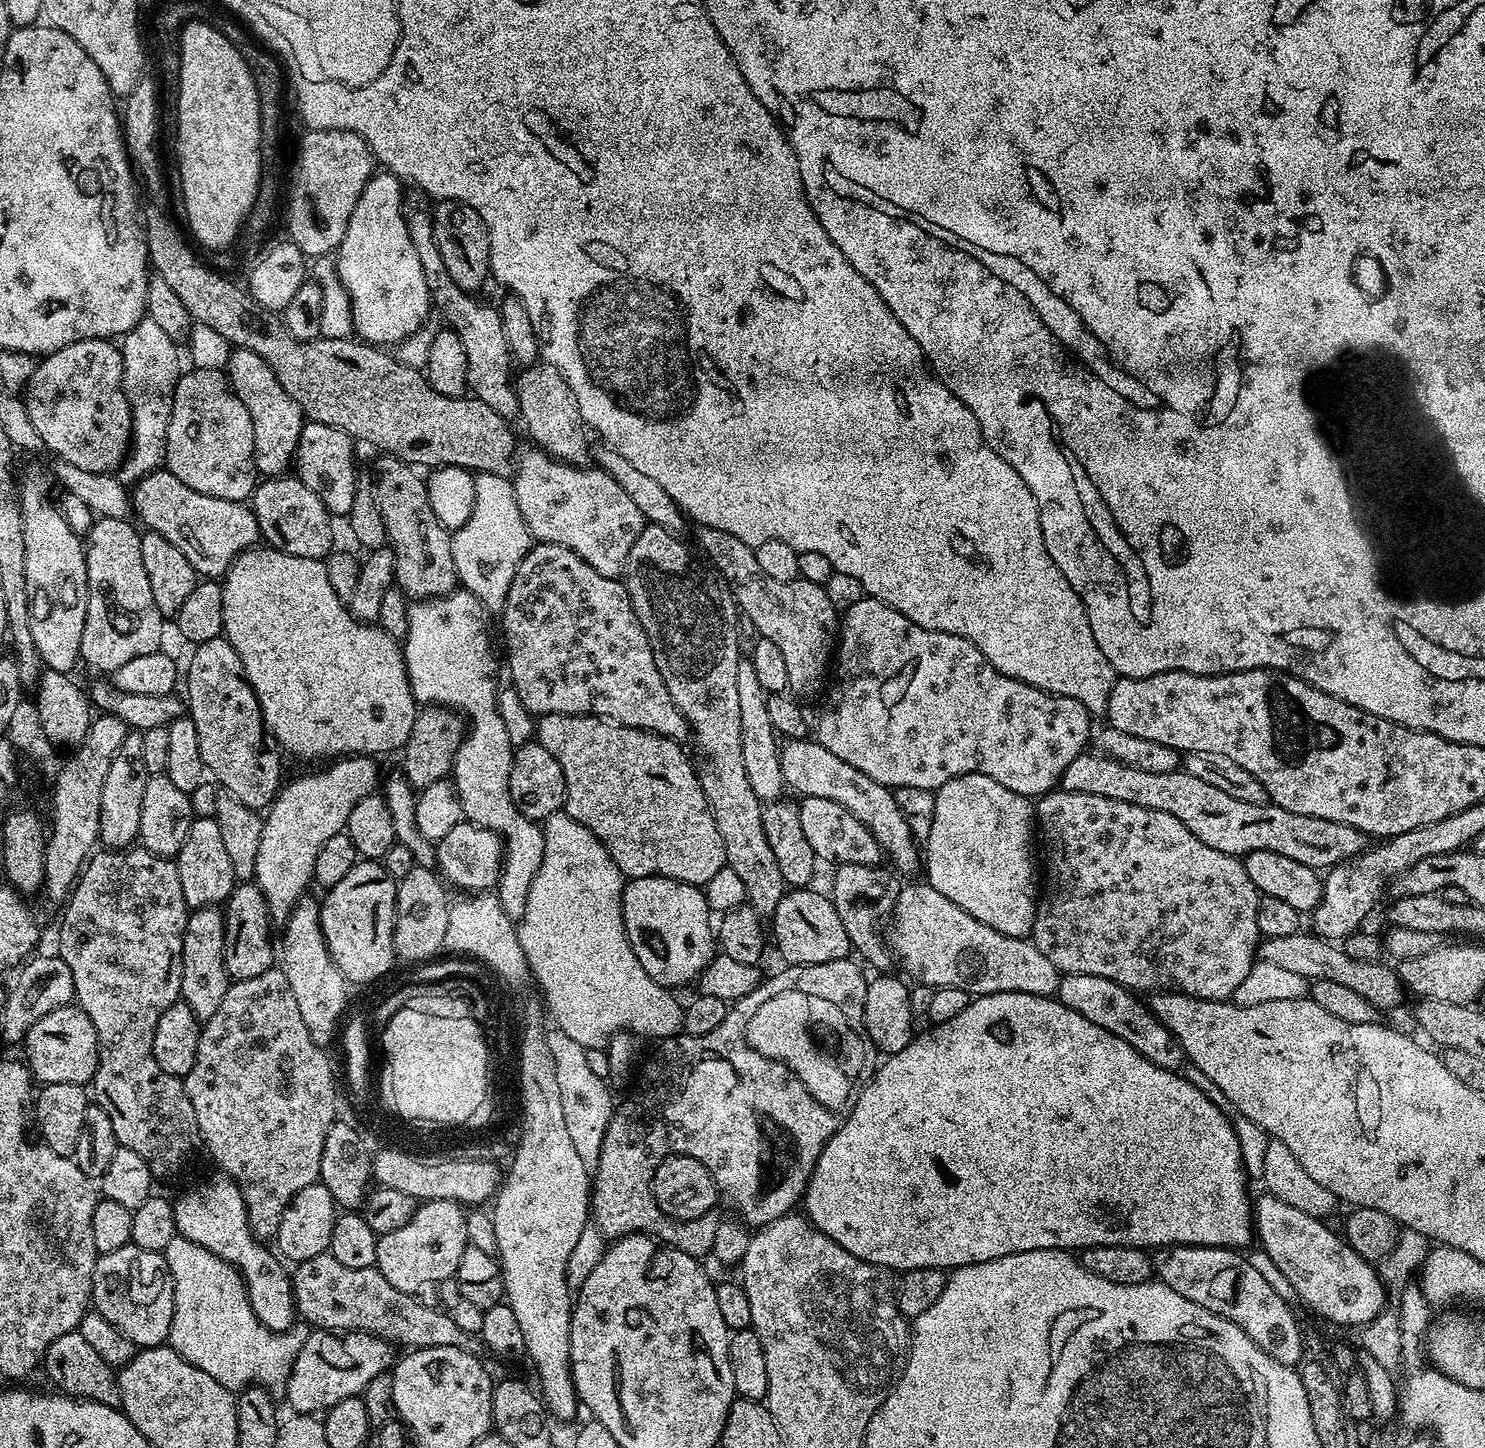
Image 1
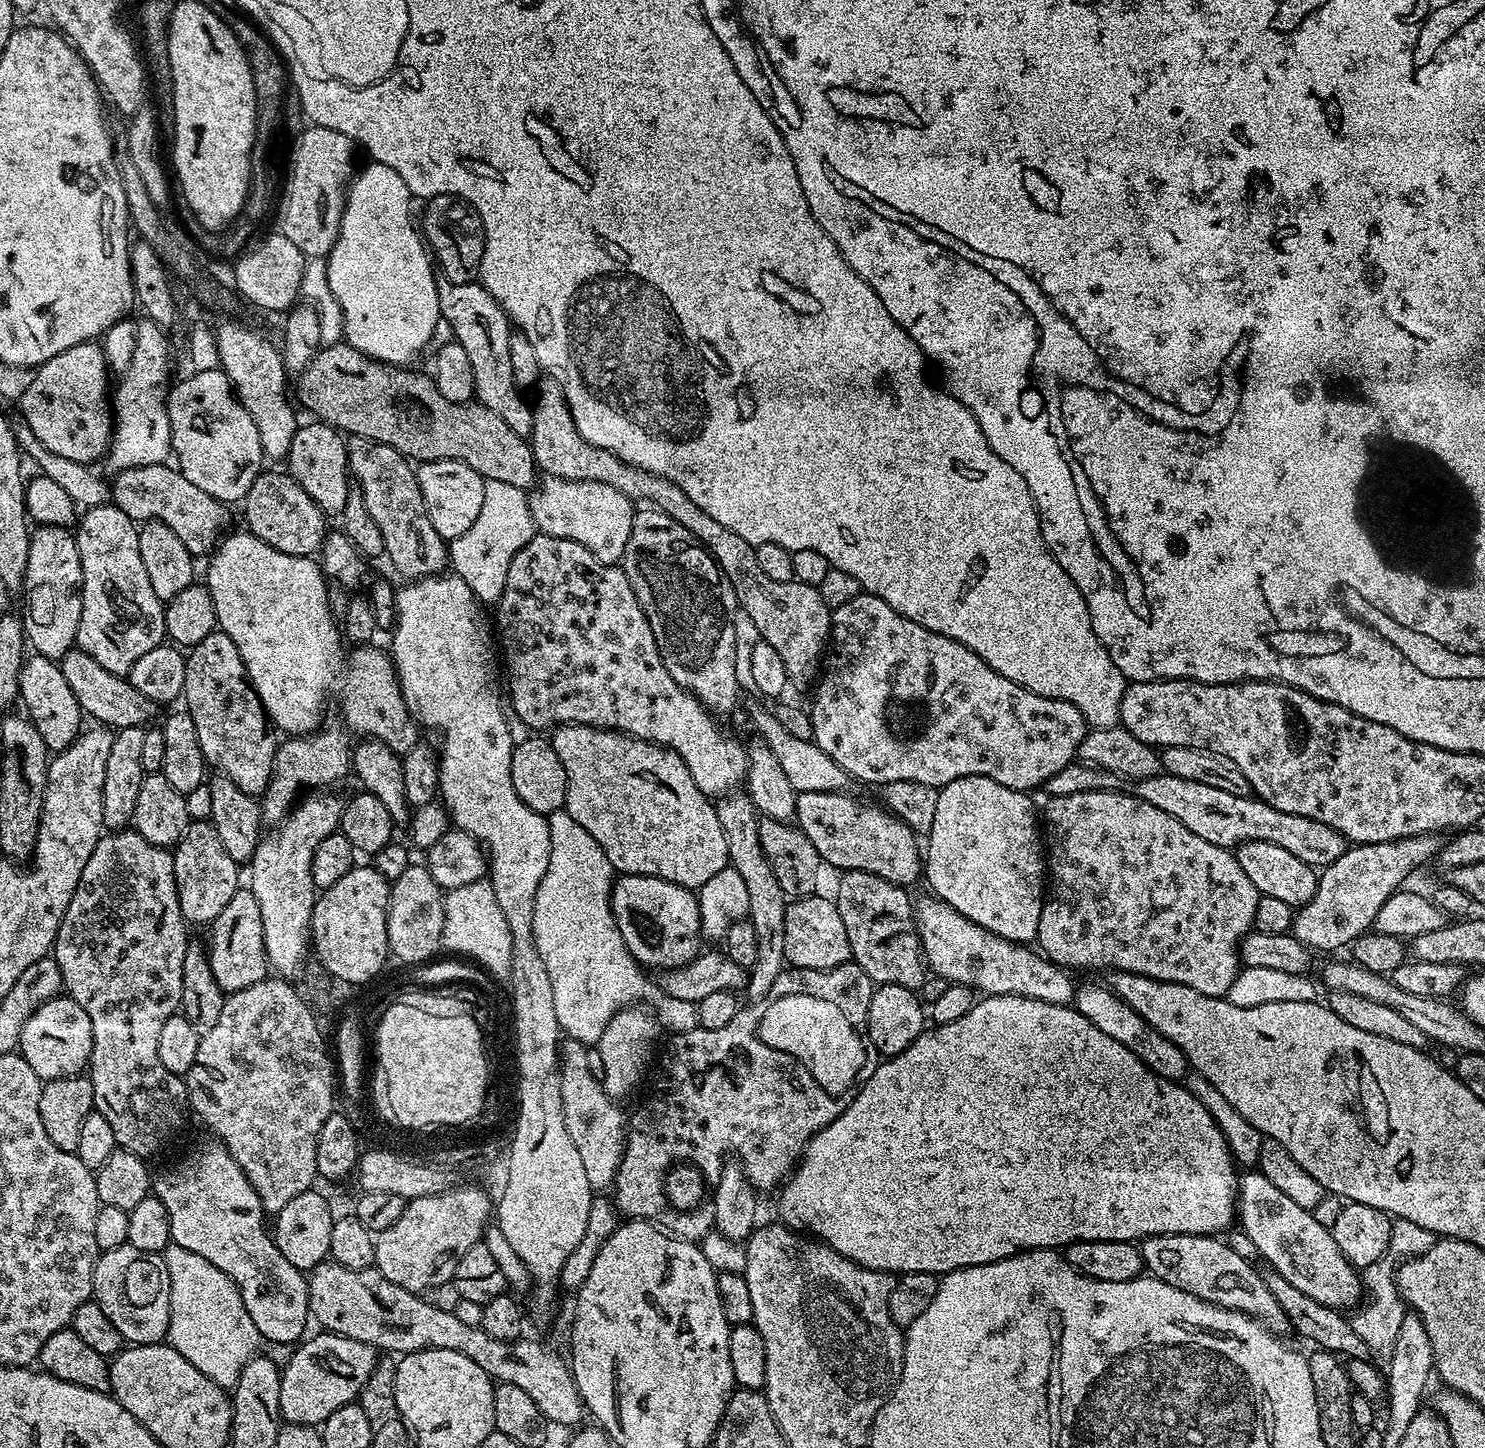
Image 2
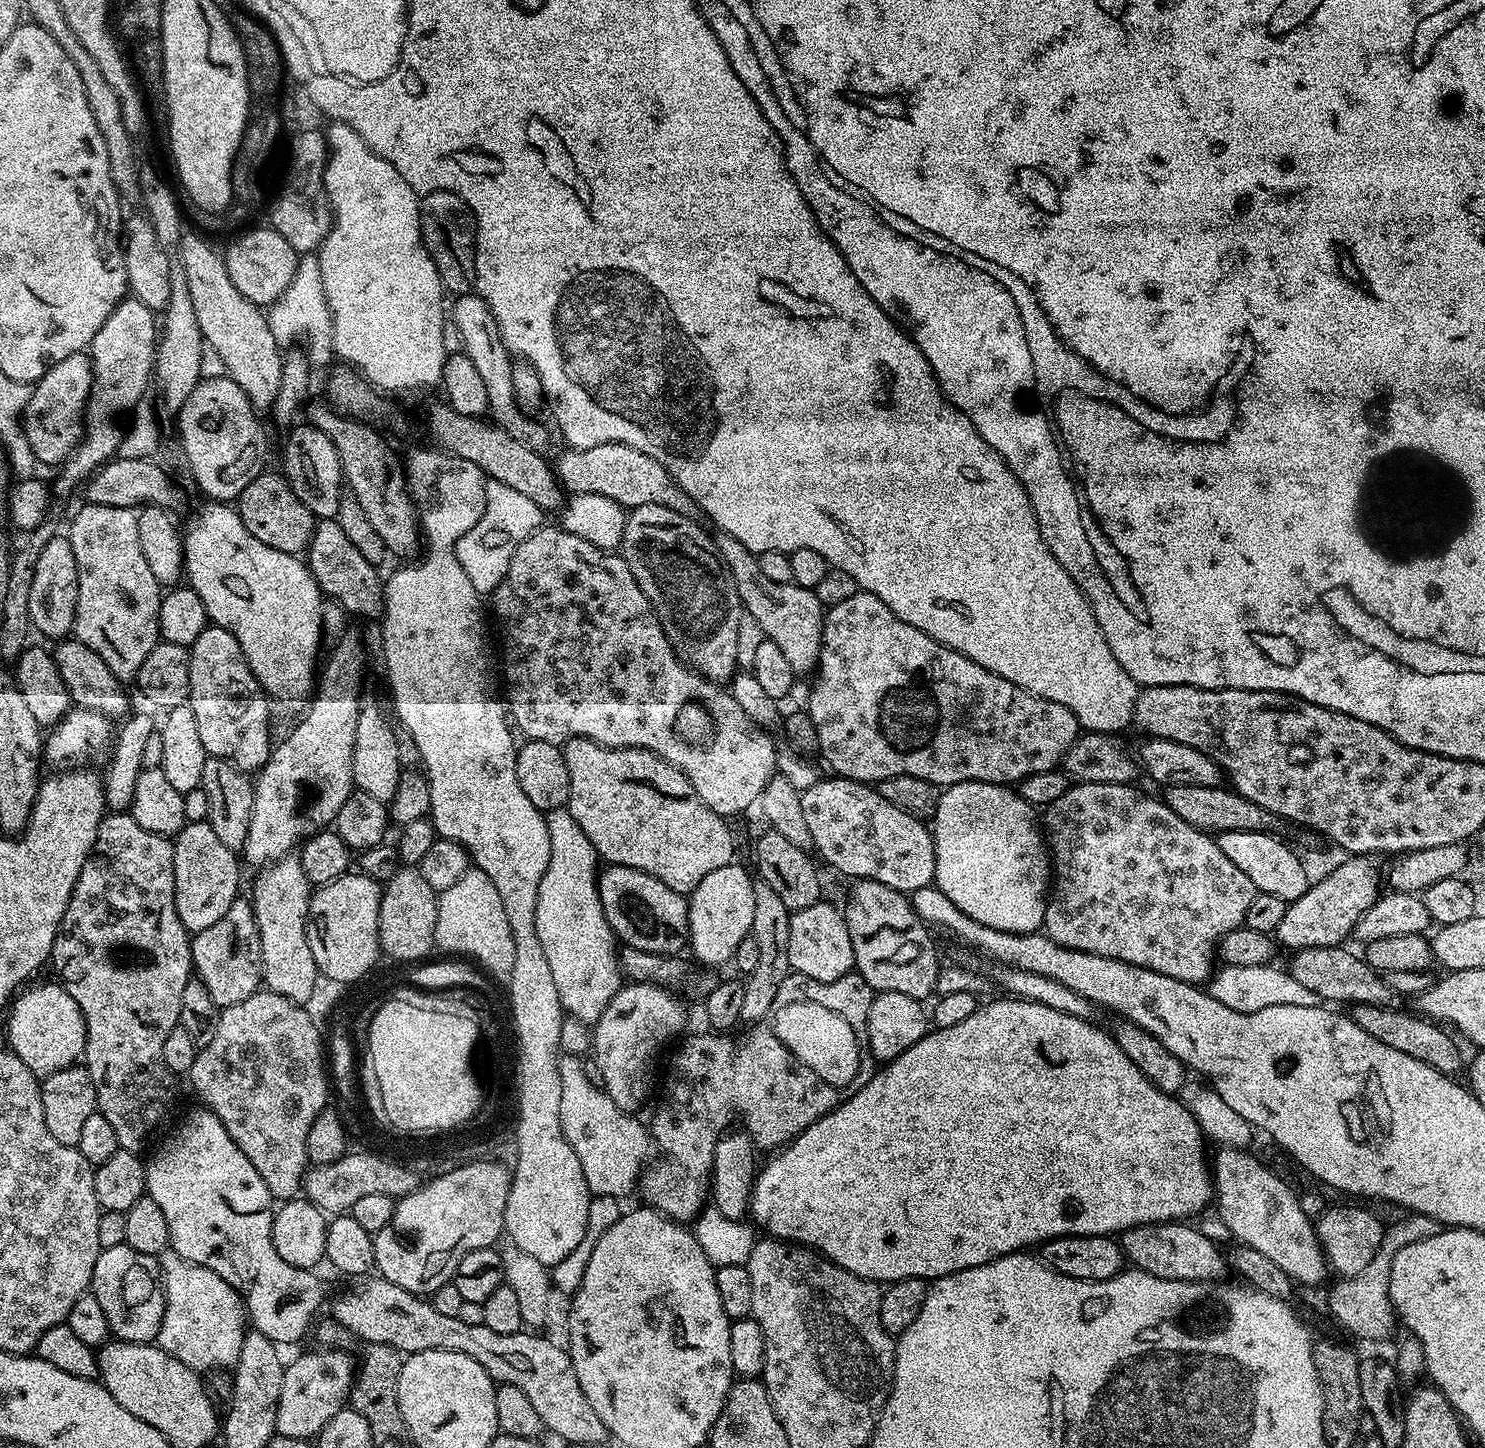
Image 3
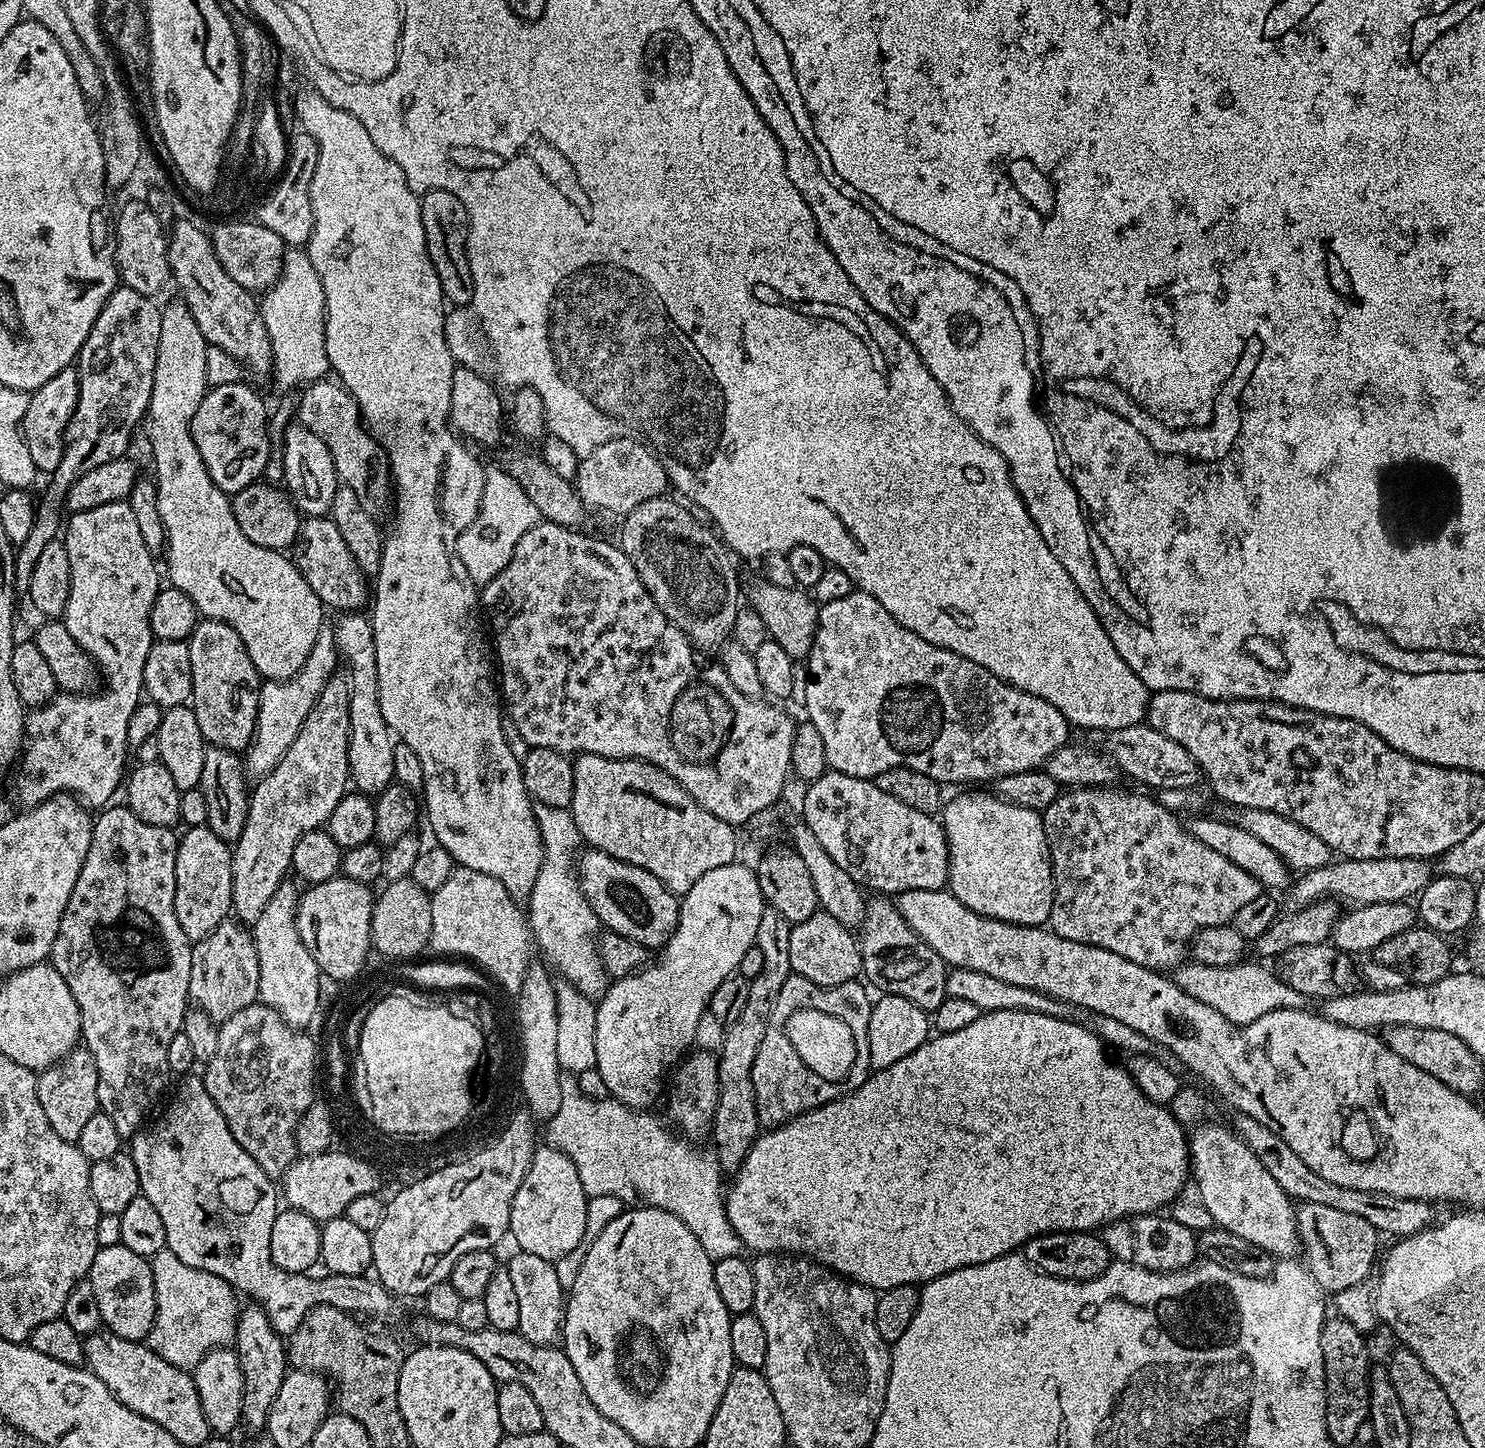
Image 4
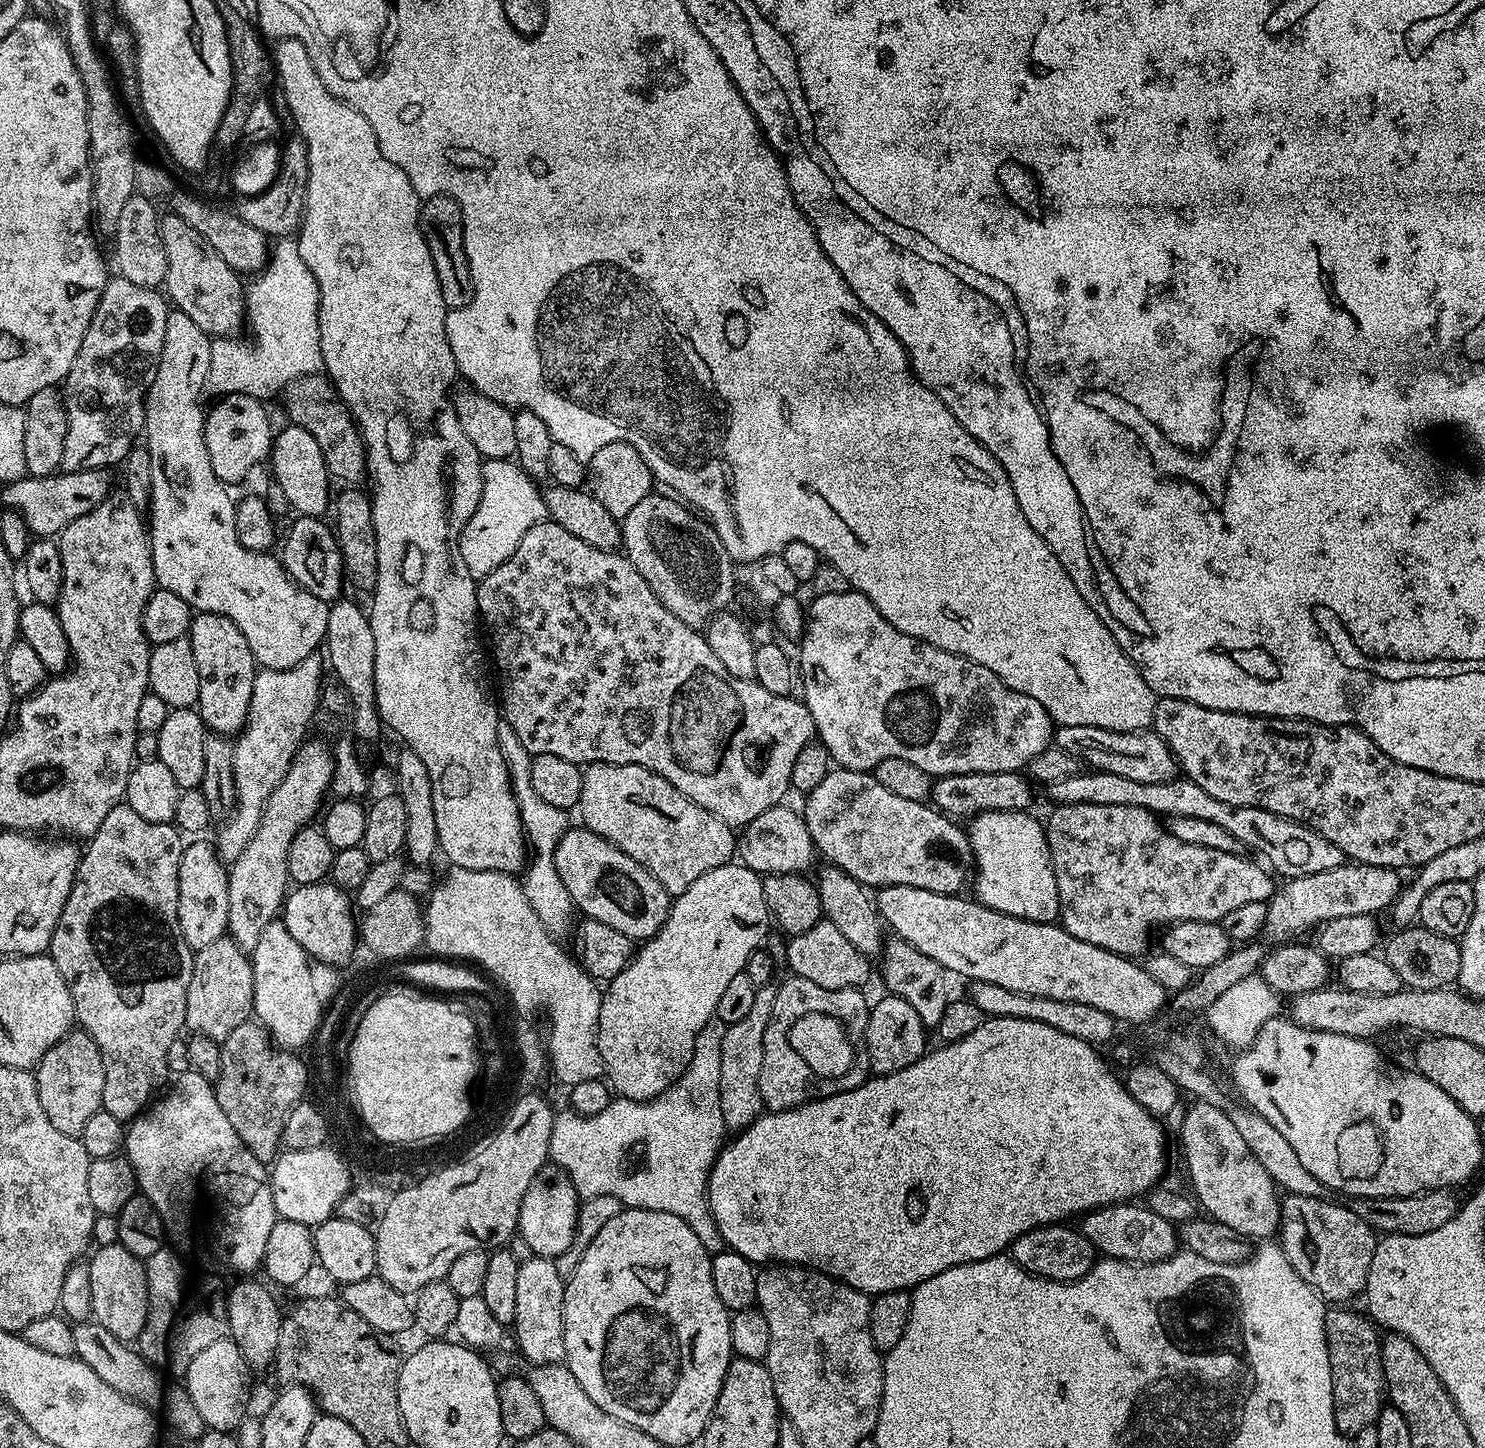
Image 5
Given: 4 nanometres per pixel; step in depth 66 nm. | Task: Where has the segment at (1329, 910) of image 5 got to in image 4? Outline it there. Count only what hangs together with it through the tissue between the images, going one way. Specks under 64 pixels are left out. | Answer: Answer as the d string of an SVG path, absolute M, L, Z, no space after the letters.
M1416 858L1339 859L1326 867L1301 873L1291 885L1294 904L1303 906L1320 899L1333 899L1346 906L1360 907L1378 902L1409 901L1426 889L1434 877L1429 860Z

